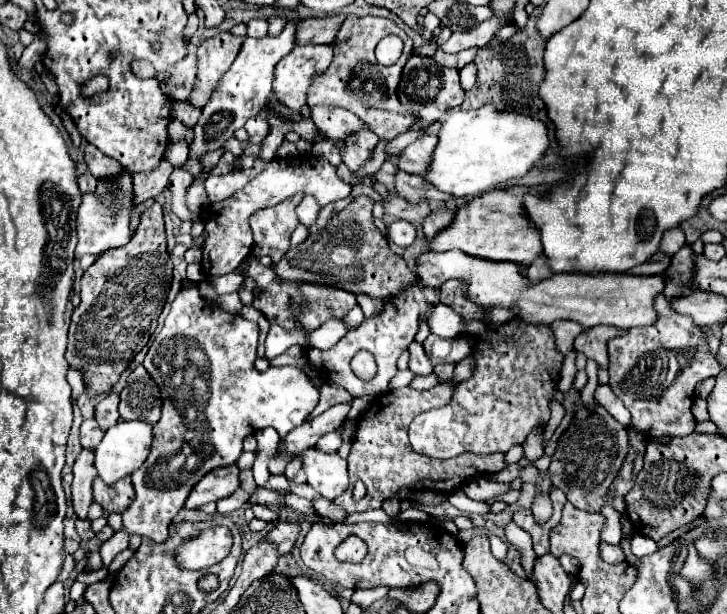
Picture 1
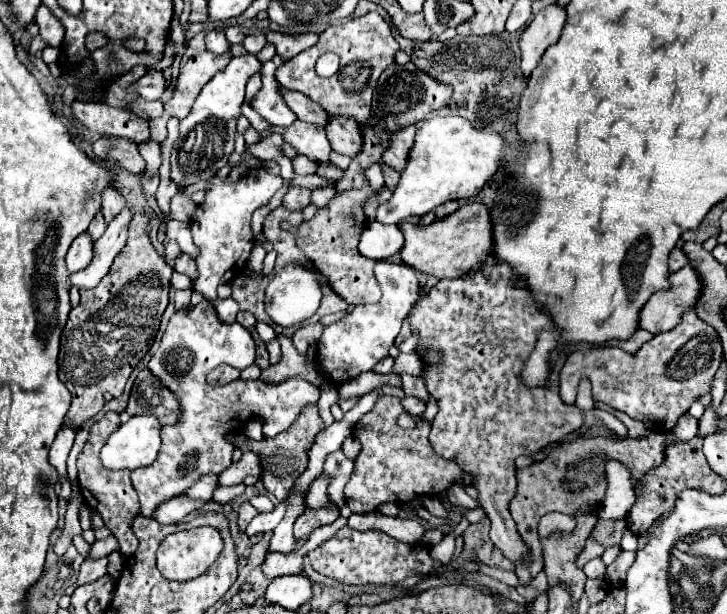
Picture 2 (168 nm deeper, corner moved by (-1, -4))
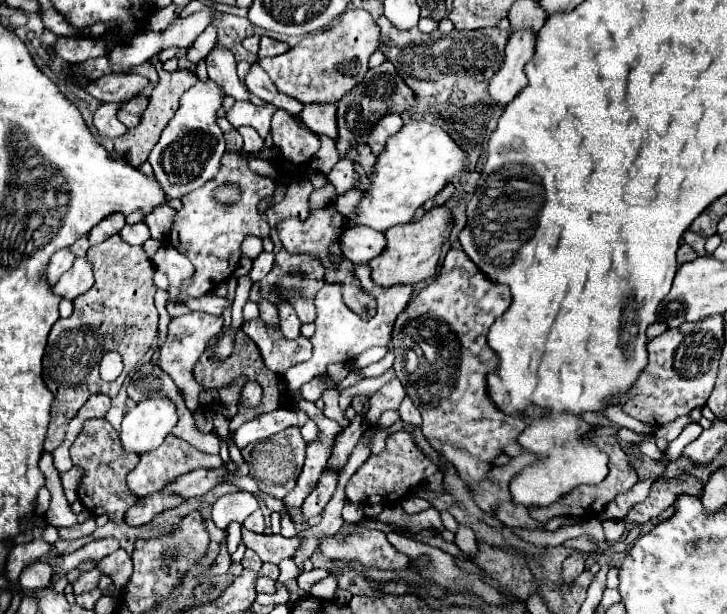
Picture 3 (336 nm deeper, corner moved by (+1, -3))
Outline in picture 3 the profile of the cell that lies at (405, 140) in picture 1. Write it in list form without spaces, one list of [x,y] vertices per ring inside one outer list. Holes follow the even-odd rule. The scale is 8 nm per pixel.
[[[341,159],[341,161],[331,169],[331,173],[327,175],[327,179],[333,181],[333,185],[337,187],[337,193],[343,195],[345,191],[349,191],[349,189],[355,185],[353,175],[355,175],[353,161],[349,161],[349,159]]]

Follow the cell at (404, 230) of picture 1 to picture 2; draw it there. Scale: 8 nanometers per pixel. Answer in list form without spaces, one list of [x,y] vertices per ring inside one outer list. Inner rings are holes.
[[[369,222],[361,242],[359,252],[369,258],[389,258],[401,250],[401,244],[405,244],[405,238],[401,236],[401,230],[397,224],[381,224],[381,222]]]

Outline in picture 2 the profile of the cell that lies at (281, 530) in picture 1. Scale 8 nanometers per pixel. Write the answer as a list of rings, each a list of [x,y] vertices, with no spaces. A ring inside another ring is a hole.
[[[329,504],[327,508],[321,508],[321,510],[307,510],[303,512],[297,520],[295,520],[295,526],[293,526],[293,532],[295,532],[295,540],[301,540],[301,538],[307,538],[317,526],[323,526],[323,524],[331,524],[339,518],[339,508],[335,504]]]

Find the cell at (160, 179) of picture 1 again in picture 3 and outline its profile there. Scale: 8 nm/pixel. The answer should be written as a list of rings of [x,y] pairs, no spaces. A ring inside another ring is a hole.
[[[87,257],[75,259],[73,267],[61,275],[61,279],[53,285],[55,295],[63,299],[75,299],[77,295],[85,293],[93,287],[93,269]]]

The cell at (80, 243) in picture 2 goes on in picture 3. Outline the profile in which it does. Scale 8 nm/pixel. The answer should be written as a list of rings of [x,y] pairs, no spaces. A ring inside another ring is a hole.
[[[61,249],[55,255],[51,255],[51,259],[47,263],[47,271],[45,271],[47,283],[55,285],[59,281],[59,277],[71,267],[73,261],[75,261],[75,255],[69,249]]]

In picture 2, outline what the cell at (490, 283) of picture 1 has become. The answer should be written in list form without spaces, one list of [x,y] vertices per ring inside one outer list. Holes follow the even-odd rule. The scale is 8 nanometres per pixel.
[[[683,266],[669,276],[669,288],[655,292],[651,300],[641,308],[639,328],[649,330],[651,334],[667,332],[679,324],[681,314],[697,302],[701,292],[699,276],[691,266]]]

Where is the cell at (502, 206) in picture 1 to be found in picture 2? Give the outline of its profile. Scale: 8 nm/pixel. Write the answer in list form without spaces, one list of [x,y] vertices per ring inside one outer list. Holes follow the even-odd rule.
[[[471,202],[453,212],[453,216],[449,214],[429,226],[409,222],[399,224],[401,232],[405,234],[405,246],[401,252],[403,262],[437,278],[459,278],[469,270],[481,268],[481,264],[493,260],[493,226],[489,212],[491,208]]]

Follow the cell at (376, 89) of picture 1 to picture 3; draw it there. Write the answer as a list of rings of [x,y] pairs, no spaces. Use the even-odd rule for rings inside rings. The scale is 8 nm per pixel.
[[[363,9],[345,11],[337,25],[303,37],[295,47],[277,57],[259,59],[277,91],[299,99],[299,103],[337,103],[359,81],[363,81],[369,69],[369,57],[379,45],[379,27],[371,13]]]

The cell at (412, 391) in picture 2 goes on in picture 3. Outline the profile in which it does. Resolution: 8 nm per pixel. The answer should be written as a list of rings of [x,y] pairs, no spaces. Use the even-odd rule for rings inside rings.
[[[409,397],[403,399],[403,403],[401,403],[401,407],[399,407],[399,415],[401,415],[401,419],[403,419],[405,423],[409,423],[409,425],[413,425],[413,427],[419,427],[419,425],[421,425],[421,413],[419,413],[419,409],[411,403]]]

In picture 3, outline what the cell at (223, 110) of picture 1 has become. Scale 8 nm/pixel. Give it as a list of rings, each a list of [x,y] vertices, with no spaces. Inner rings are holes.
[[[211,79],[197,81],[189,91],[181,95],[179,107],[167,127],[163,129],[161,139],[149,153],[149,163],[153,167],[155,179],[165,189],[167,197],[179,199],[181,195],[201,187],[205,181],[213,179],[219,171],[221,155],[225,153],[223,131],[217,127],[217,109],[223,103],[223,91]]]

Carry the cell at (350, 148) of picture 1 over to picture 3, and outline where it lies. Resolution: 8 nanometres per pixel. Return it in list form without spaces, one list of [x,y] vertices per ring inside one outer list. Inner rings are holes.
[[[331,103],[303,105],[303,113],[299,117],[313,133],[323,133],[323,135],[329,135],[331,139],[337,137],[337,107],[335,105]]]

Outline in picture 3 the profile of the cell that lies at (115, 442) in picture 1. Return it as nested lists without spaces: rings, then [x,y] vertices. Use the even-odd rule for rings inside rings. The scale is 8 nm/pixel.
[[[167,397],[137,403],[123,419],[119,439],[125,451],[143,455],[163,443],[177,423],[177,407]]]

